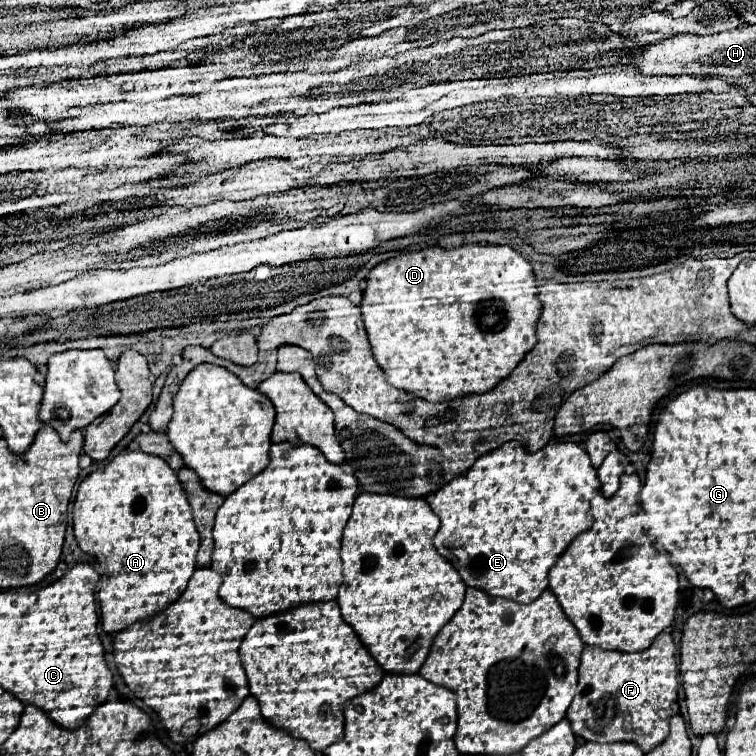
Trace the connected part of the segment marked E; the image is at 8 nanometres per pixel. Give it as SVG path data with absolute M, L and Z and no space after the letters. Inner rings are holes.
M507 442L503 444L501 448L481 456L473 468L463 474L463 476L457 476L455 480L451 480L447 486L443 486L435 498L433 498L433 512L441 518L441 528L439 532L435 534L433 538L433 544L437 550L445 548L445 542L449 548L463 548L467 550L469 554L469 566L467 568L459 568L459 576L463 578L463 582L471 588L479 588L483 592L487 592L489 596L501 596L501 598L511 598L519 604L529 604L531 600L537 600L537 596L541 596L541 592L547 588L547 574L549 574L549 568L555 566L557 558L567 550L567 546L571 544L571 540L575 540L575 536L579 536L579 532L585 532L587 528L591 528L591 514L589 514L589 502L591 502L591 496L601 488L599 484L599 478L597 478L597 470L591 466L591 460L585 452L583 446L575 444L575 442L551 442L547 444L543 450L531 454L527 452L523 446L517 446L513 442Z

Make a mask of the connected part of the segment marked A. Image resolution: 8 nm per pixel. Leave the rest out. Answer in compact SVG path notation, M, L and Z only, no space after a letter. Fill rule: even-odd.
M123 450L103 470L87 476L73 504L73 532L79 548L99 562L99 604L103 632L117 634L135 622L151 620L159 610L173 604L193 576L199 550L199 532L195 528L187 494L169 468L169 464L145 452Z

